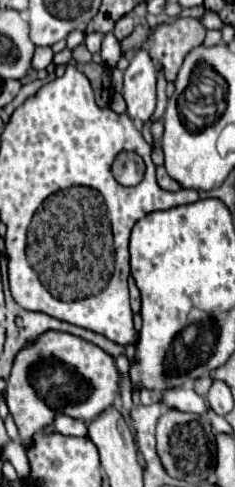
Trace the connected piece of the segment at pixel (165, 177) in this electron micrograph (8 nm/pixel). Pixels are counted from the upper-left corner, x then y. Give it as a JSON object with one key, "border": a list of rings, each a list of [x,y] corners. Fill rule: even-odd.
{"border":[[[158,167],[158,169],[156,169],[156,177],[158,177],[158,185],[160,185],[162,189],[166,189],[166,191],[178,191],[178,189],[180,189],[180,183],[174,181],[174,179],[166,173],[164,167]]]}

